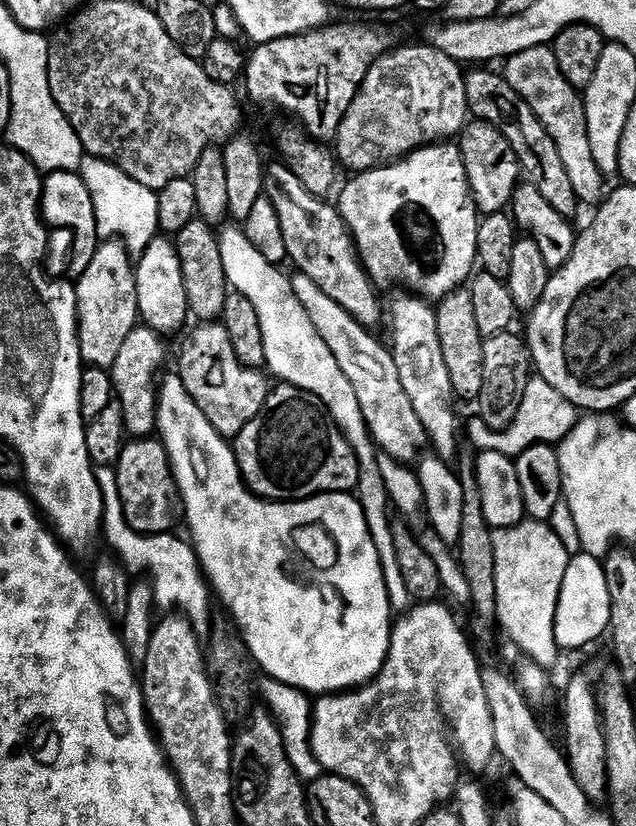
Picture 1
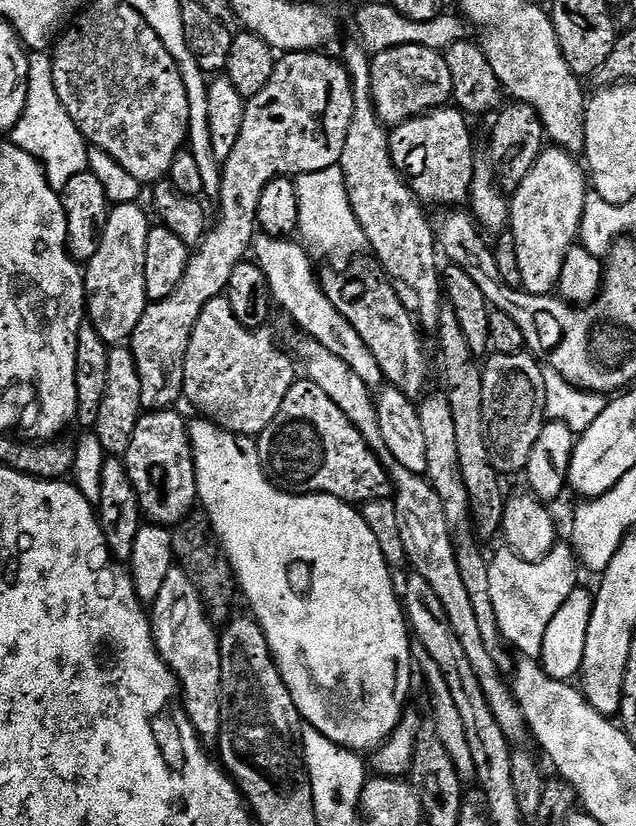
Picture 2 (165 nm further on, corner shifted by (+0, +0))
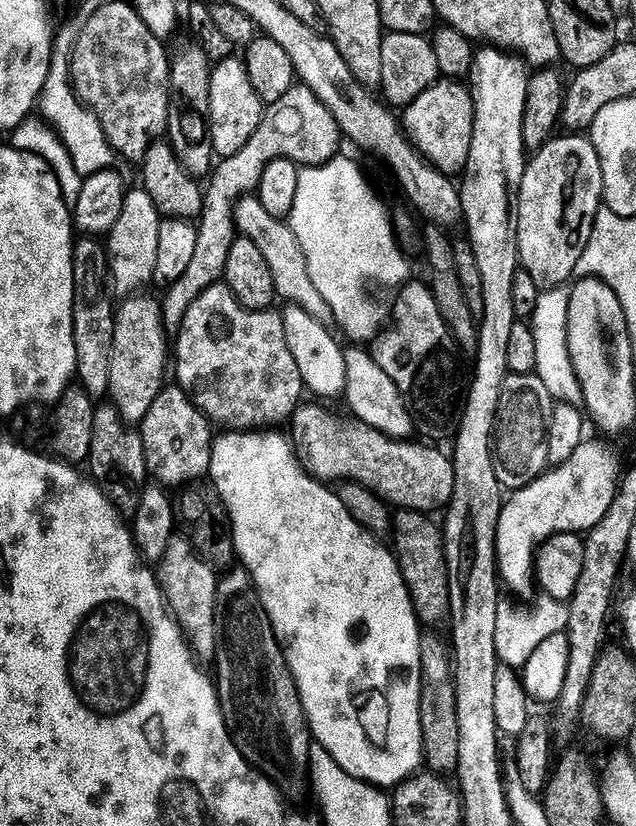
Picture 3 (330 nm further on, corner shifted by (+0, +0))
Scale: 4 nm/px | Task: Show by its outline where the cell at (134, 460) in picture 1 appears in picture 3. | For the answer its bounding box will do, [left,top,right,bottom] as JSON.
[138,386,214,486]

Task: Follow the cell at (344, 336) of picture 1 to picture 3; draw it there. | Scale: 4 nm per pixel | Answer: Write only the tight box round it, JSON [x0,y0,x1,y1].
[234,196,332,322]

